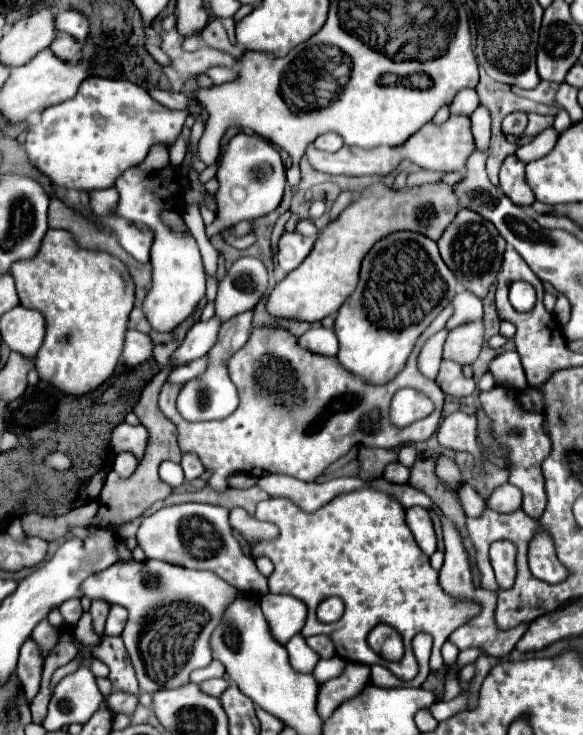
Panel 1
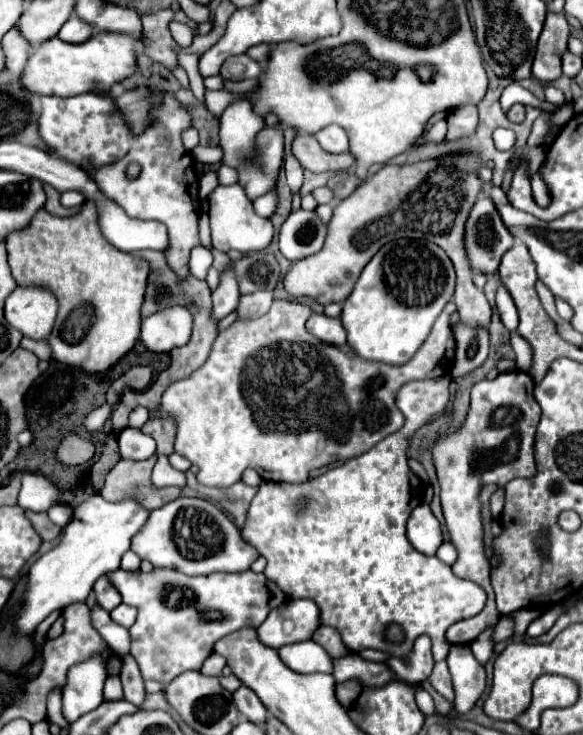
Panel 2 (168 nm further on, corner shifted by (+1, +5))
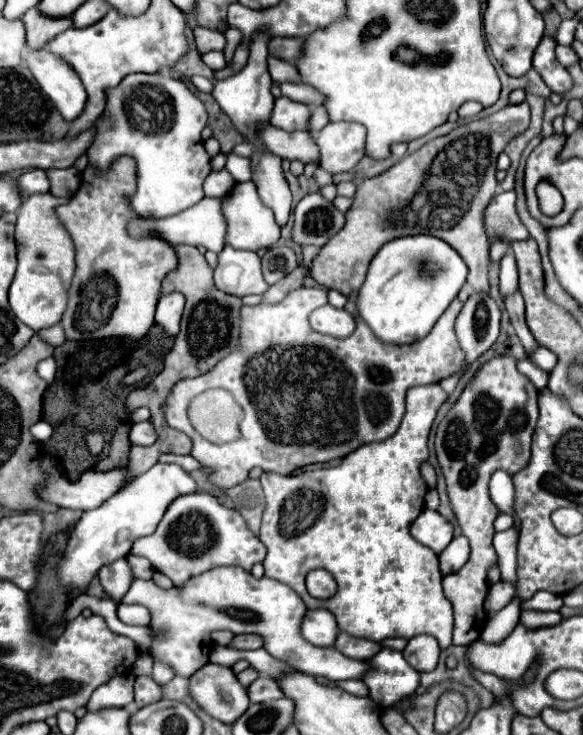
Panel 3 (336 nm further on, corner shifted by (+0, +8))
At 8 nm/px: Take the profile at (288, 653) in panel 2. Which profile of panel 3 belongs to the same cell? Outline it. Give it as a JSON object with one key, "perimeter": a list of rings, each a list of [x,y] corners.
{"perimeter":[[[237,566],[213,568],[205,574],[193,576],[181,586],[169,590],[159,588],[153,580],[131,582],[129,592],[123,596],[125,604],[141,604],[151,612],[151,646],[153,660],[169,664],[177,676],[191,676],[195,670],[209,662],[211,632],[229,630],[233,634],[259,634],[265,638],[265,650],[289,664],[297,672],[323,676],[329,680],[361,678],[367,664],[337,652],[335,648],[319,648],[301,638],[300,625],[307,607],[303,600],[285,584],[267,576],[255,578],[251,572]]]}

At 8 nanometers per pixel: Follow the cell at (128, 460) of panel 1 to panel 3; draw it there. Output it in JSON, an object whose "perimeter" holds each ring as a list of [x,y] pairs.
{"perimeter":[[[139,422],[139,424],[131,426],[131,432],[129,432],[129,442],[131,444],[151,446],[155,440],[157,440],[157,436],[155,436],[155,430],[153,430],[151,422]]]}

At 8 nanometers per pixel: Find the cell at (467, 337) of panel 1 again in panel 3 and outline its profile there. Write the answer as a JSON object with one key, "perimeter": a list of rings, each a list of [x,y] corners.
{"perimeter":[[[509,104],[493,116],[473,120],[447,136],[427,142],[383,174],[363,180],[357,186],[351,208],[345,212],[345,228],[321,248],[309,268],[309,276],[317,284],[349,298],[363,284],[371,258],[385,242],[401,236],[429,234],[449,242],[449,246],[463,256],[469,268],[465,286],[471,292],[489,292],[489,240],[483,228],[483,210],[497,192],[497,156],[503,152],[503,146],[527,126],[529,104]]]}

